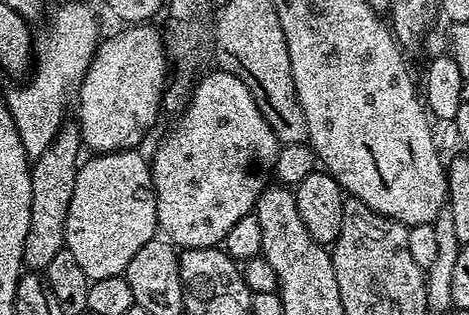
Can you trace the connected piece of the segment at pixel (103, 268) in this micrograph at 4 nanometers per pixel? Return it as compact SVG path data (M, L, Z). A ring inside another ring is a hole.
M133 149L94 154L87 162L85 159L79 165L76 188L72 191L72 204L68 204L65 250L72 252L84 276L88 276L91 282L104 280L107 276L125 275L128 264L132 264L132 256L136 256L136 252L140 252L140 248L159 233L150 164L147 155L138 153L142 152Z

